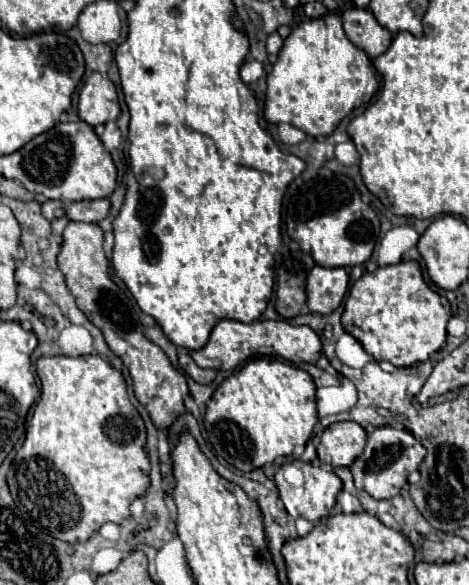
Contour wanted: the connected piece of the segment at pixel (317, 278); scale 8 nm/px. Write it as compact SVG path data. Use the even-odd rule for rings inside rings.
M314 265L308 275L308 307L312 313L328 315L336 311L348 289L348 273L342 267L328 269Z

